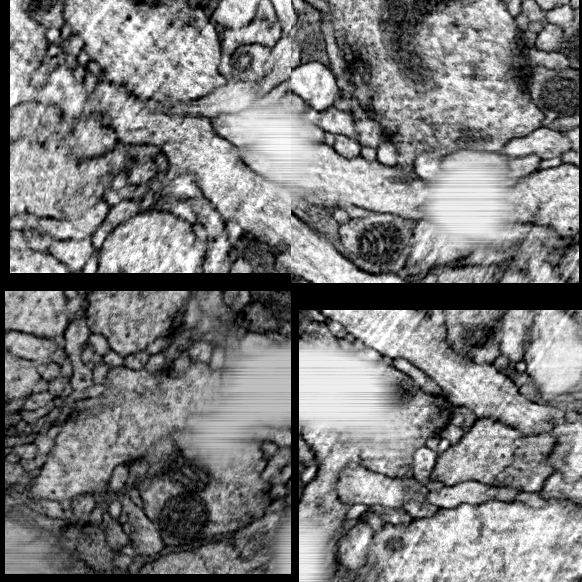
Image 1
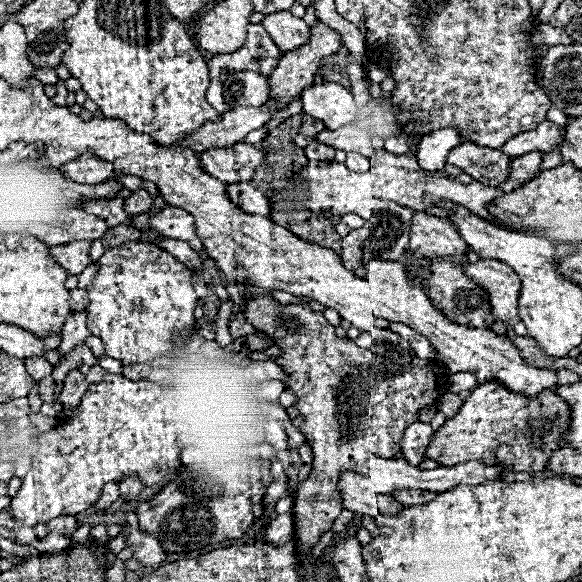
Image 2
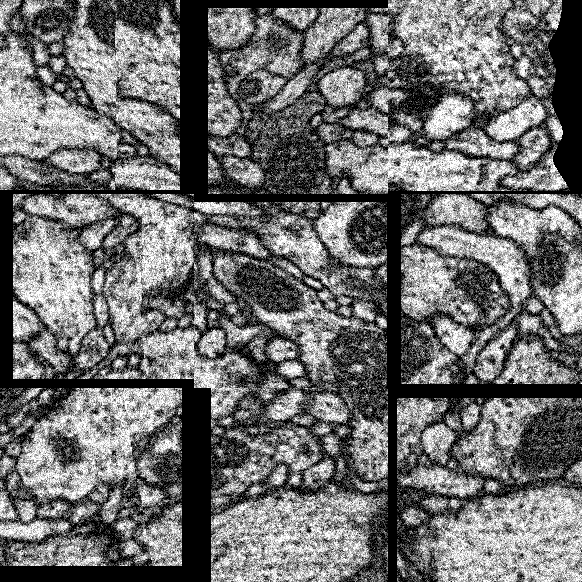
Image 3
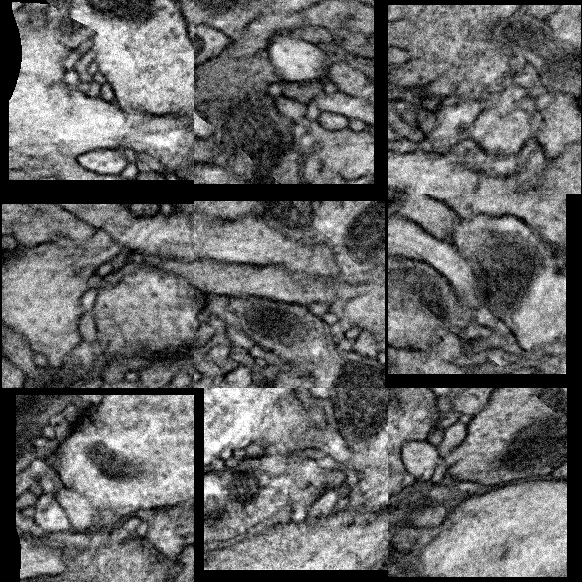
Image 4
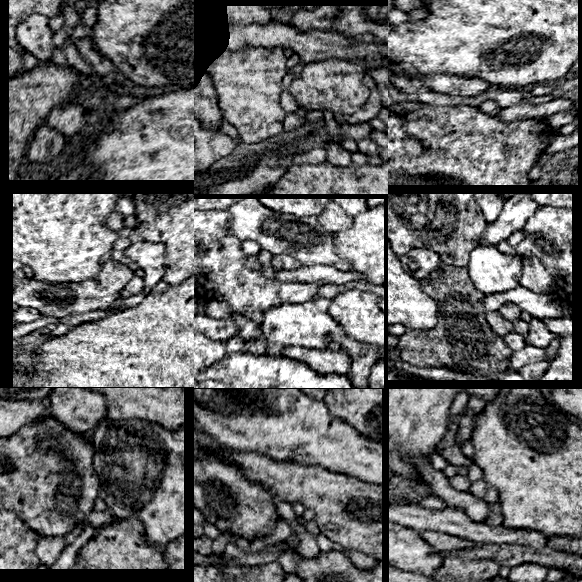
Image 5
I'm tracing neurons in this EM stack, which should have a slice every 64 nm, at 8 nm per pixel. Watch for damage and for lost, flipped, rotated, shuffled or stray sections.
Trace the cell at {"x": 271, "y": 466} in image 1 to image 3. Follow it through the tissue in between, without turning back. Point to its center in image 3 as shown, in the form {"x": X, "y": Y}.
{"x": 278, "y": 479}

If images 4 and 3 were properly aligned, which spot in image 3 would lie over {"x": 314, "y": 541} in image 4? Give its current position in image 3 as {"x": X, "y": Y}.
{"x": 311, "y": 503}

